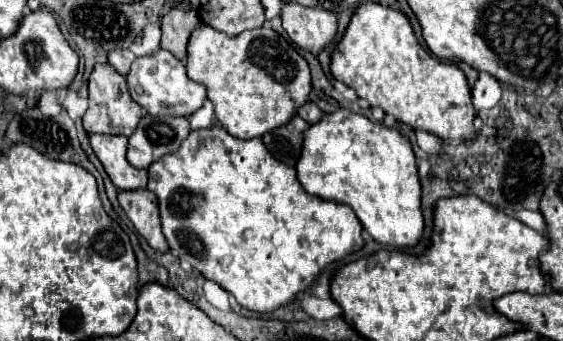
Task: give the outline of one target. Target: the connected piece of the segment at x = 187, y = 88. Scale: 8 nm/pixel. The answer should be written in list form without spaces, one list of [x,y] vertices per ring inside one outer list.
[[[165,49],[157,51],[155,55],[149,55],[149,57],[139,57],[139,59],[135,59],[135,63],[131,65],[131,71],[127,75],[129,93],[151,115],[189,117],[191,113],[195,113],[197,109],[203,107],[203,101],[207,99],[207,91],[203,85],[195,83],[193,79],[187,79],[185,71],[187,71],[185,63],[175,59],[175,55],[171,55]]]

